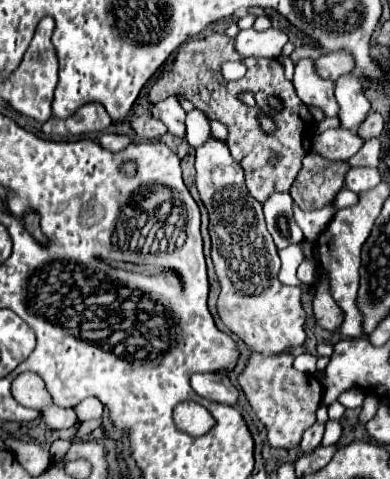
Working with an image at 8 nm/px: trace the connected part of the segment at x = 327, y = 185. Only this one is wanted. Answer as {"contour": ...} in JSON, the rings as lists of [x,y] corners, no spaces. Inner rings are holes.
{"contour":[[[304,157],[302,169],[298,173],[294,189],[290,189],[290,195],[300,205],[300,209],[304,209],[304,211],[322,209],[328,203],[332,203],[334,195],[342,189],[344,175],[348,169],[350,169],[350,165],[342,163],[342,161],[330,161],[330,159],[322,159],[322,157]]]}

